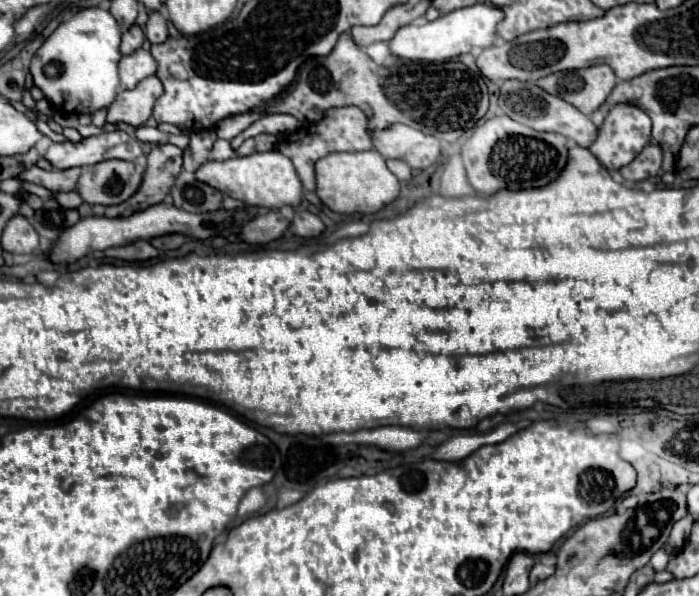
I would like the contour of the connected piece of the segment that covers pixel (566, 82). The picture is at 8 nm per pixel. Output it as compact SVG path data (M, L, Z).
M591 65L577 71L553 73L537 81L543 91L565 99L587 115L603 105L615 83L617 77L609 65Z

